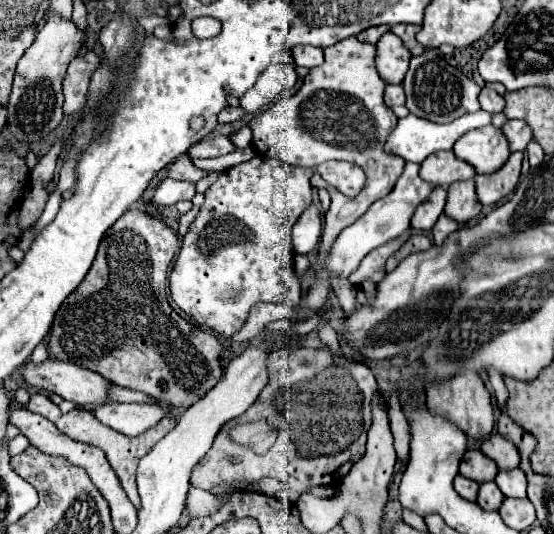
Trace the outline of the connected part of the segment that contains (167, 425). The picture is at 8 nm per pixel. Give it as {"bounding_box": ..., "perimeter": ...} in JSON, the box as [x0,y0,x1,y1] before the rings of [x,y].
{"bounding_box":[25,394,175,510],"perimeter":[[[33,394],[31,396],[31,400],[25,404],[25,408],[27,410],[31,410],[31,412],[37,412],[37,414],[41,414],[41,416],[45,416],[47,420],[51,420],[57,428],[59,428],[59,432],[63,432],[65,436],[69,436],[71,440],[77,440],[77,442],[85,442],[85,444],[91,444],[91,446],[97,446],[97,448],[101,448],[105,454],[107,454],[107,460],[111,462],[111,466],[113,466],[113,470],[115,470],[115,474],[119,476],[119,482],[121,482],[121,486],[123,486],[123,490],[125,490],[125,494],[129,496],[129,500],[133,502],[133,506],[139,510],[141,508],[141,498],[139,498],[139,492],[137,492],[137,484],[135,484],[135,472],[137,472],[137,464],[139,464],[139,460],[167,434],[167,432],[171,432],[171,428],[175,428],[175,420],[171,418],[171,416],[165,416],[163,420],[159,420],[159,424],[157,426],[153,426],[153,428],[149,428],[147,432],[143,432],[141,436],[135,436],[135,438],[129,438],[129,436],[123,436],[121,432],[115,432],[115,430],[111,430],[109,426],[103,426],[99,420],[95,420],[95,416],[89,412],[89,410],[83,410],[83,408],[75,408],[75,410],[71,410],[71,412],[67,412],[67,414],[63,414],[61,410],[59,410],[59,406],[57,404],[53,404],[45,394]]]}

